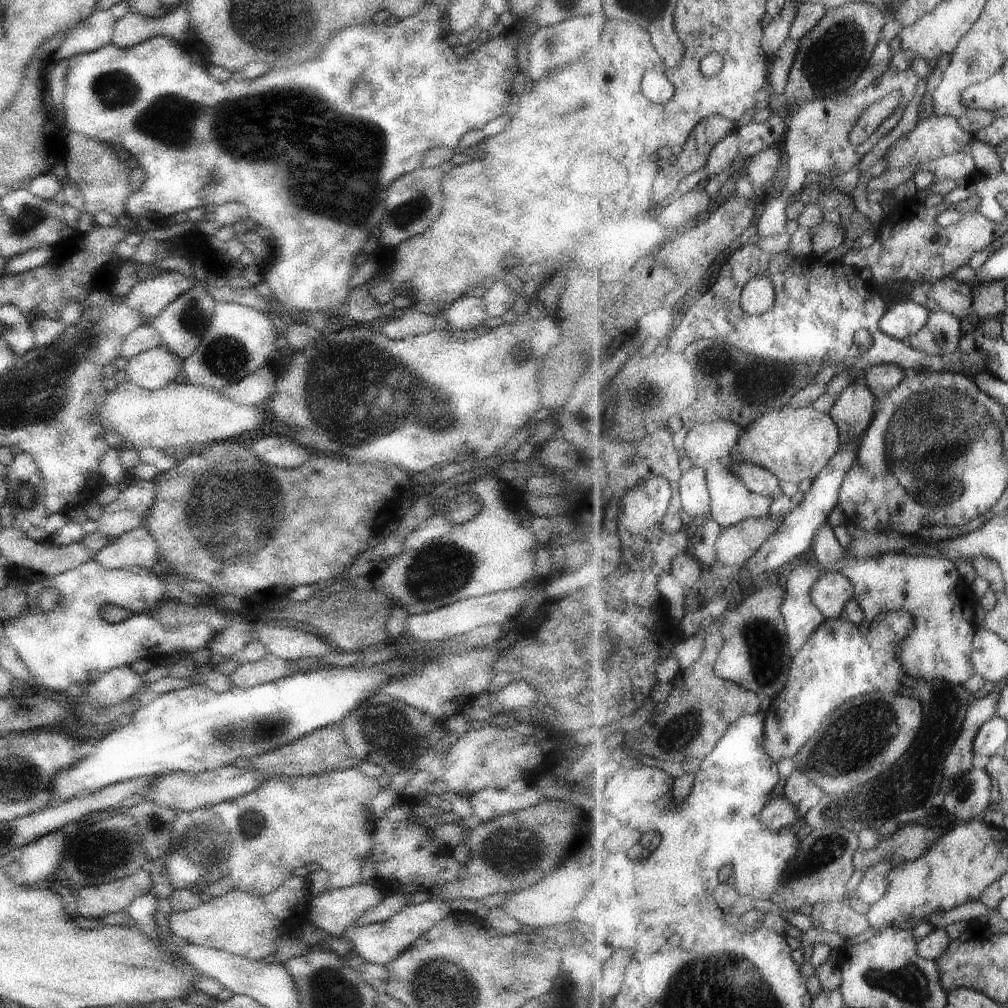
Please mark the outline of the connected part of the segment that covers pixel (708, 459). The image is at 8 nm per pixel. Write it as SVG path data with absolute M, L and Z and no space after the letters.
M726 420L701 422L688 434L683 452L694 461L695 465L708 470L714 462L726 459L730 452L734 451L742 432L744 432L743 426Z

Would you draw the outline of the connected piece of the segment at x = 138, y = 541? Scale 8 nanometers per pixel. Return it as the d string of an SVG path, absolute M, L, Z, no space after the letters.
M144 525L111 540L106 549L94 556L105 570L138 566L150 571L160 557L156 542Z

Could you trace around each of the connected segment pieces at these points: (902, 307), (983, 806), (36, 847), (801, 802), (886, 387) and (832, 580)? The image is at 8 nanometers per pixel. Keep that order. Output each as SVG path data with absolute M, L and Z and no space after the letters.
M900 302L881 321L881 330L899 340L908 340L914 334L922 331L929 322L932 310L916 302Z
M972 768L953 783L947 795L942 794L940 807L959 817L960 821L981 818L992 804L992 788L992 774L986 768Z
M50 832L21 850L17 862L25 875L25 885L32 887L38 881L50 878L60 868L64 856L66 836L62 832Z
M796 769L786 783L784 796L797 805L800 818L805 818L815 805L821 803L825 796L824 791L818 784L814 784L814 780L810 780L810 776L806 776L805 772Z
M893 363L877 365L866 372L867 384L879 401L894 393L906 378L906 370Z
M835 570L818 583L813 592L814 604L821 608L827 619L842 618L846 606L855 597L853 582Z

